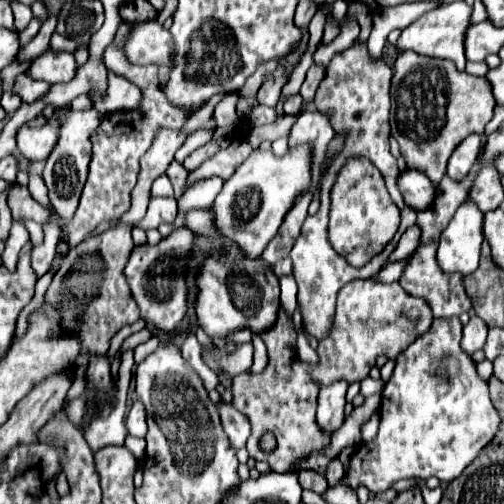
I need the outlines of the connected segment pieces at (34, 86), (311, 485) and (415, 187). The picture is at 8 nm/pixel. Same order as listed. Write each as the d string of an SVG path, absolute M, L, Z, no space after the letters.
M17 75L15 85L13 85L13 93L17 93L21 97L21 101L25 101L25 103L33 103L47 89L49 89L47 83L39 83L39 81L35 81L35 79L27 77L27 75Z
M309 470L298 472L298 480L303 489L312 490L319 495L328 487L324 476Z
M403 171L399 177L399 189L405 203L415 211L425 211L437 197L437 185L431 183L431 179L427 179L421 171Z

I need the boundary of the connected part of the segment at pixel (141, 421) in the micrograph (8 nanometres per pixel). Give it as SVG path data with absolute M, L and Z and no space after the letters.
M135 401L129 417L127 417L127 429L133 437L145 437L147 435L147 423L145 423L145 407L141 401Z

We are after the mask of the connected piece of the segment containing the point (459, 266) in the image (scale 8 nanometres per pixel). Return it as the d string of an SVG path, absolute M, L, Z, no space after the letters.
M465 201L451 223L445 227L437 247L437 263L443 273L471 275L479 265L479 251L483 243L483 213Z

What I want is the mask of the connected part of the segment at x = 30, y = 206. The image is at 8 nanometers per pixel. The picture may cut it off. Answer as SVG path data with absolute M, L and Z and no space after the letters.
M27 187L11 189L7 193L7 205L9 205L15 221L31 219L31 221L37 221L37 223L43 225L47 221L47 215L49 215L49 211L31 197Z

